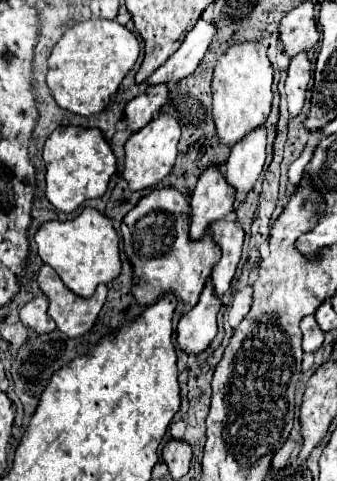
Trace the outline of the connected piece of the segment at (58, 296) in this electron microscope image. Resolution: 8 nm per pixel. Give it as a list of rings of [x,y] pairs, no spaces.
[[[49,265],[39,269],[37,281],[41,291],[49,297],[49,315],[67,337],[81,337],[93,327],[105,303],[107,285],[99,285],[91,299],[83,299],[71,293]]]

